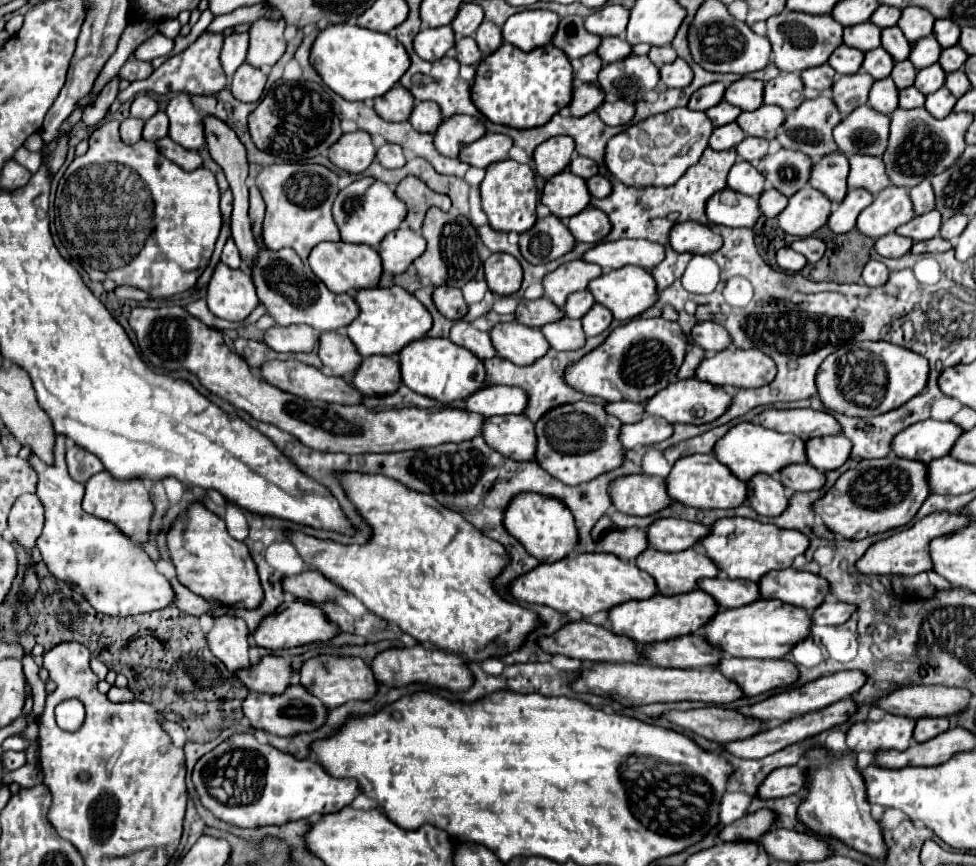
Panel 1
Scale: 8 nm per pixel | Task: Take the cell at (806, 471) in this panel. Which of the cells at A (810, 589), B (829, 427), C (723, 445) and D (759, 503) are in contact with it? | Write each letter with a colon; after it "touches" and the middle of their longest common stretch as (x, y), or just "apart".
A: apart
B: apart
C: touches (790, 464)
D: touches (784, 484)

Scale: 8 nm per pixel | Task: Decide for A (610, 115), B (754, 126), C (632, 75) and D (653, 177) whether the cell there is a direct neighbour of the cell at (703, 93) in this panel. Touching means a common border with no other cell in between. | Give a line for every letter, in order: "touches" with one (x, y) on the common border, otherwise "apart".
A: apart
B: apart
C: apart
D: touches (695, 109)

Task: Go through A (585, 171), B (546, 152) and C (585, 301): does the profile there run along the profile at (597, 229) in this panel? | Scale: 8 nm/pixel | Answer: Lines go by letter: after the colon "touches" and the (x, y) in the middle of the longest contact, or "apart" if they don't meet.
A: apart
B: apart
C: apart

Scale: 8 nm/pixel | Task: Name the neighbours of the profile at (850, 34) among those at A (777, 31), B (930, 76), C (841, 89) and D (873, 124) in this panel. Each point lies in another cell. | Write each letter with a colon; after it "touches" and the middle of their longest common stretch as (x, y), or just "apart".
A: touches (842, 35)
B: apart
C: apart
D: apart

